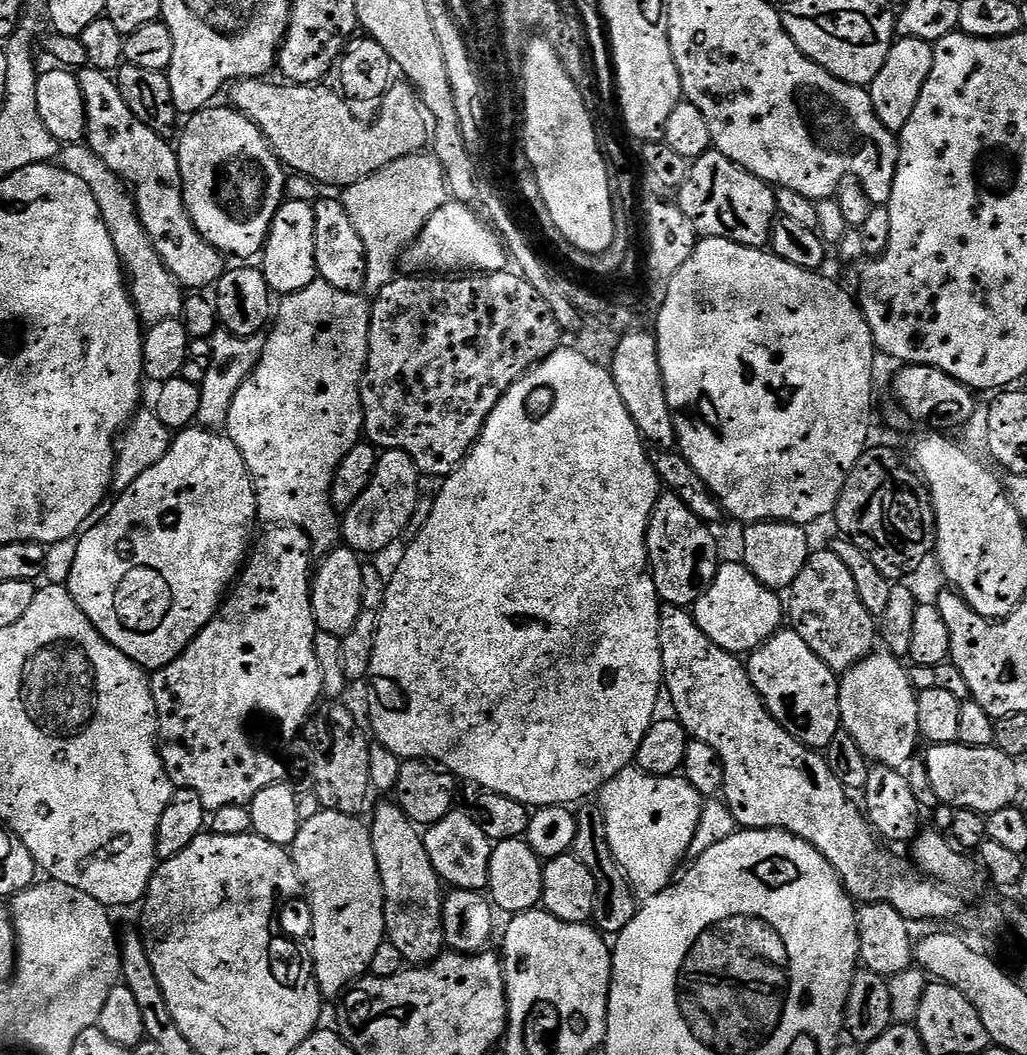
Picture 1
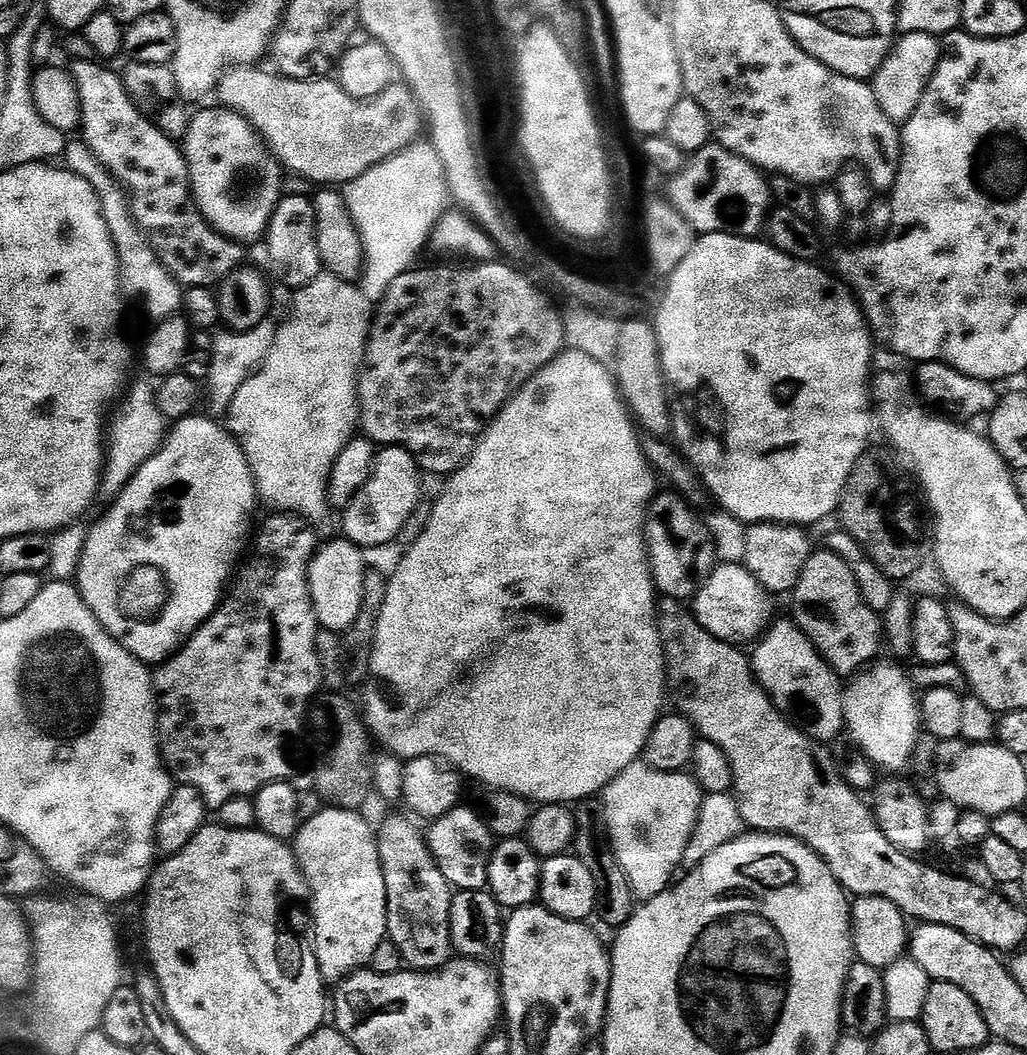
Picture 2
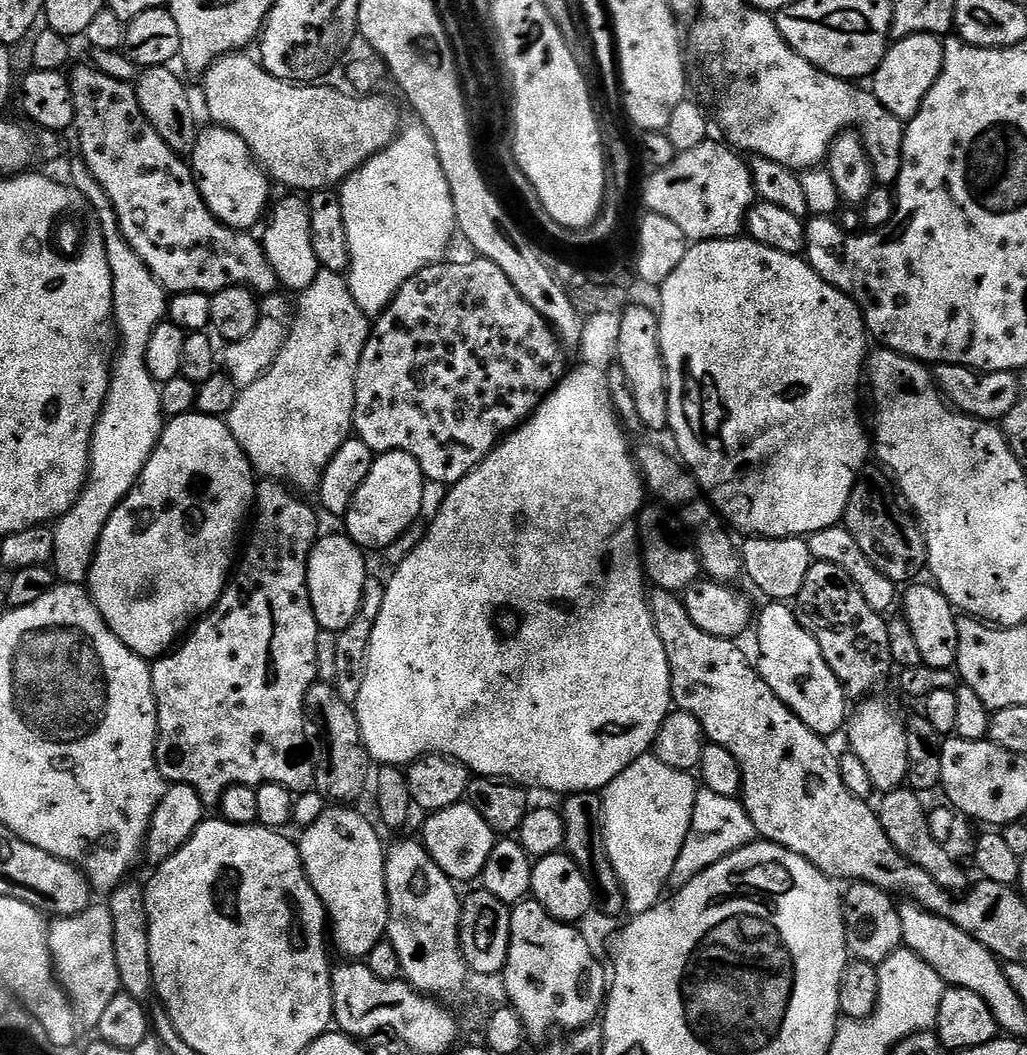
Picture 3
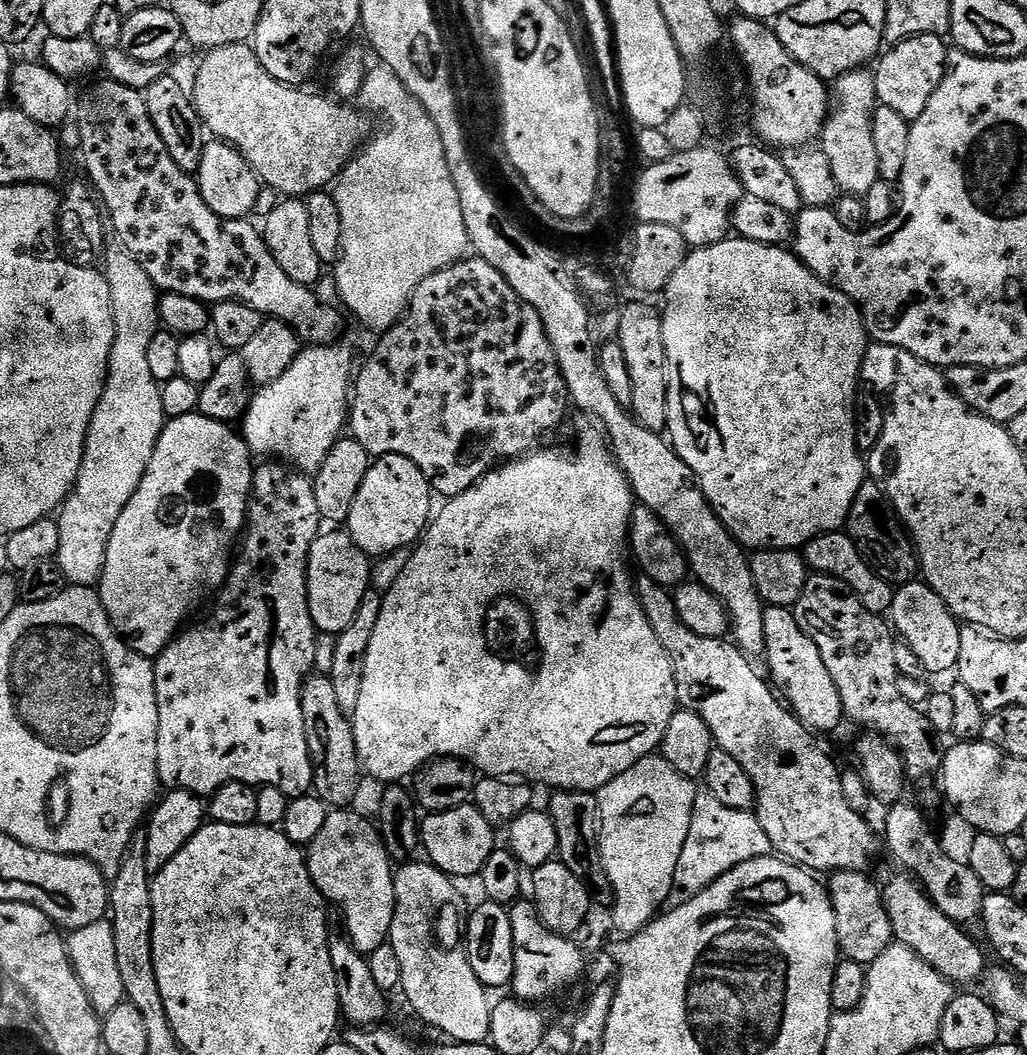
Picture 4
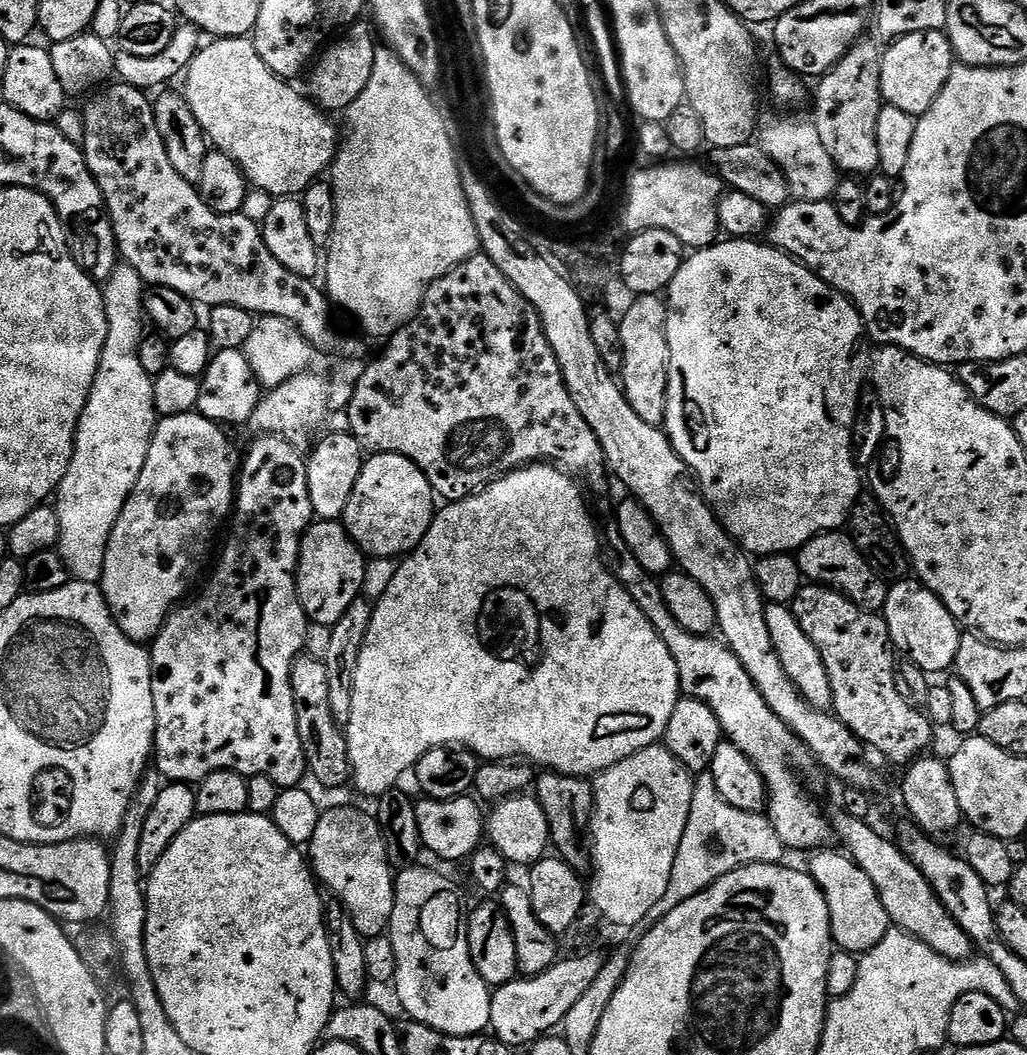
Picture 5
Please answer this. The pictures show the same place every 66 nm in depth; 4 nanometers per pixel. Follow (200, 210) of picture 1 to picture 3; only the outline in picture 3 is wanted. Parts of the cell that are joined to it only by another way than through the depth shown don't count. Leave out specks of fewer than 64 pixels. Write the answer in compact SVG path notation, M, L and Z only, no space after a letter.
M219 126L205 127L196 139L190 167L206 206L226 227L252 230L260 219L260 223L265 219L270 208L270 177L238 133Z

